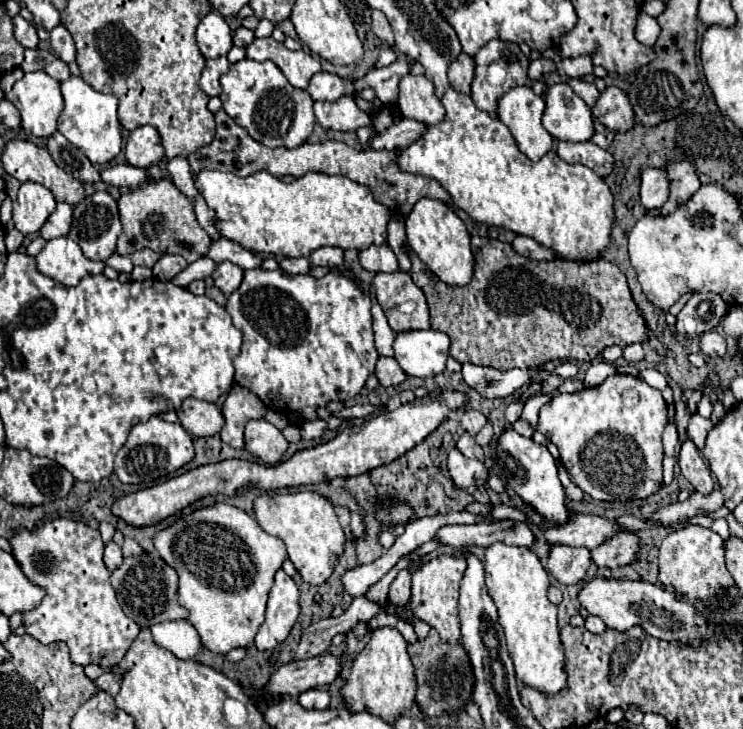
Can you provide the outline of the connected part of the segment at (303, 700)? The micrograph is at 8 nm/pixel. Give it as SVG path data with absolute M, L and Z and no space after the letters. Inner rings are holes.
M306 690L298 696L298 702L302 708L314 708L314 710L324 710L330 706L330 692L328 690Z

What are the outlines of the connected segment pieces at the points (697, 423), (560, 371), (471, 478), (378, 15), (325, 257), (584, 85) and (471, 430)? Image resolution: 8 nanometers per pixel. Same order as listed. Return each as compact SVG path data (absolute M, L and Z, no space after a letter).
M694 414L694 416L690 418L690 422L688 422L690 438L692 438L692 442L694 442L698 448L704 446L706 436L708 436L708 432L710 432L712 426L714 426L712 420L710 420L710 418L702 418L700 414Z
M564 362L554 368L554 374L562 376L562 378L574 378L578 374L578 366L574 362Z
M456 448L448 452L448 472L460 490L484 486L488 478L488 470L480 460L470 460Z
M372 10L372 32L386 44L394 46L394 34L390 28L390 22L386 20L386 16L378 10Z
M334 246L318 248L310 254L308 260L312 266L326 266L326 268L342 266L342 248L334 248Z
M568 80L568 84L574 88L574 92L588 104L588 108L594 108L594 104L596 104L596 100L598 100L598 96L600 96L600 92L598 92L598 88L594 86L594 84L590 84L590 82L584 82L584 80Z
M464 410L462 414L458 414L458 420L470 436L476 436L486 424L486 416L482 412L476 412L476 410Z

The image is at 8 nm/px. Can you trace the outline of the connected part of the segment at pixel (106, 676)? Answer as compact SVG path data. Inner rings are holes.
M106 670L100 678L96 678L94 684L96 684L100 690L108 692L110 696L116 696L118 690L120 690L120 680L118 680L118 676L114 676L110 670Z

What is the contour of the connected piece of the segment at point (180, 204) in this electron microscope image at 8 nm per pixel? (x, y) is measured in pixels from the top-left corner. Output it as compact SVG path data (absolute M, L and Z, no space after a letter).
M160 180L140 186L132 192L124 192L118 200L122 236L118 238L116 254L130 256L136 250L150 248L160 254L180 254L186 262L194 262L208 252L212 238L194 218L192 202L170 182Z

